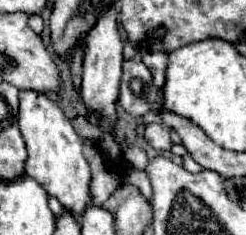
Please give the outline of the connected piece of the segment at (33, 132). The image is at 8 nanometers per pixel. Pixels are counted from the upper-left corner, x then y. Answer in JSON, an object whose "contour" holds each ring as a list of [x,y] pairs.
{"contour":[[[24,89],[20,91],[20,133],[26,141],[28,159],[26,173],[46,187],[70,213],[82,213],[90,201],[90,167],[82,155],[82,139],[72,127],[72,121],[64,115],[58,103],[48,99],[46,93]]]}

